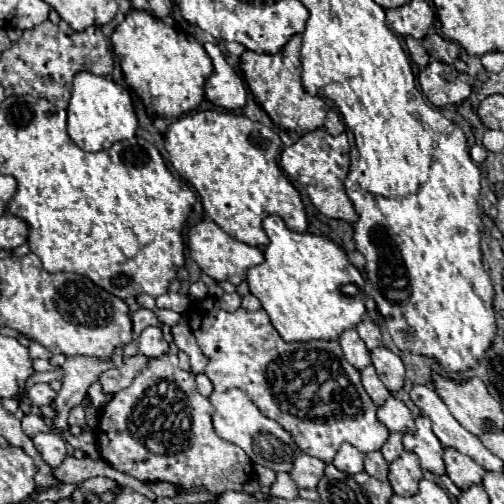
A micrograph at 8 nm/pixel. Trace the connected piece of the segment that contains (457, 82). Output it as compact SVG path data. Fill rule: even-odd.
M430 62L418 74L418 82L426 98L438 108L460 104L470 96L468 74L462 74L454 66L444 62Z

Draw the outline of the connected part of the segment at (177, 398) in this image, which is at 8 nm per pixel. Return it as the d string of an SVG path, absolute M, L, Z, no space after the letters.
M168 352L160 358L148 360L146 368L132 380L128 388L114 394L114 398L102 408L96 440L100 448L100 456L112 468L134 476L142 482L170 482L182 488L182 492L200 492L208 490L214 494L222 494L228 490L242 490L242 484L254 476L254 466L246 452L236 444L222 440L212 428L212 412L214 406L208 398L204 398L196 390L194 374L178 368L178 356Z

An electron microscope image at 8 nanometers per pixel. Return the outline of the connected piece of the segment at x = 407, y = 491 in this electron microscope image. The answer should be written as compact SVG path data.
M402 452L398 460L390 462L388 480L392 484L394 494L412 496L418 492L418 482L422 478L422 468L418 464L418 456L414 452Z

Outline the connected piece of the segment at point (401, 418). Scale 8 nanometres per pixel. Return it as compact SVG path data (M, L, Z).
M390 396L382 406L378 406L376 412L378 420L390 430L390 432L414 432L414 418L410 410L404 406L404 402Z

